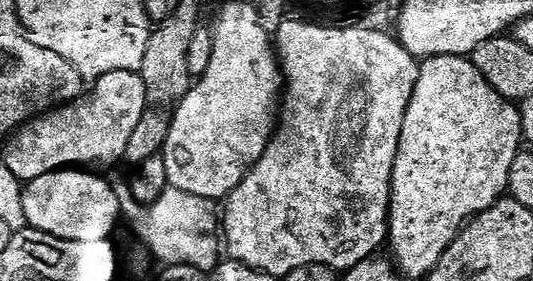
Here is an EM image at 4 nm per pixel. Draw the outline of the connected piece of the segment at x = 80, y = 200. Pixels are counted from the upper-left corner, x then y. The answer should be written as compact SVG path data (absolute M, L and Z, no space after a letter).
M71 167L40 175L35 181L29 182L22 190L27 226L76 243L100 243L111 240L115 236L113 233L118 221L120 225L122 208L116 199L113 184L94 173L97 172Z

